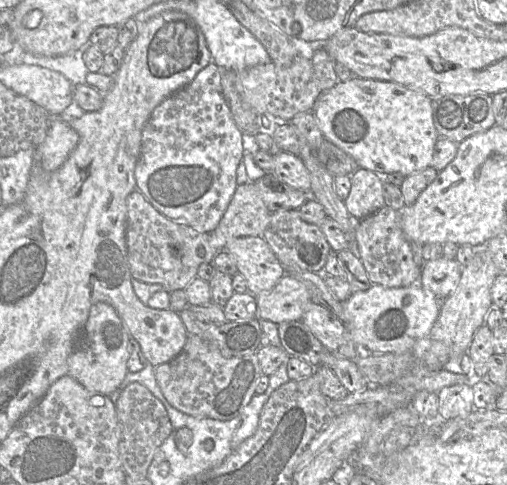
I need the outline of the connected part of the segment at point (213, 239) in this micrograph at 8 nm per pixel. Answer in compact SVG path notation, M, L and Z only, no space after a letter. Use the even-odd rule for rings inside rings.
M254 182L238 185L219 224L210 233L210 245L220 252L232 238L262 236L271 214Z

